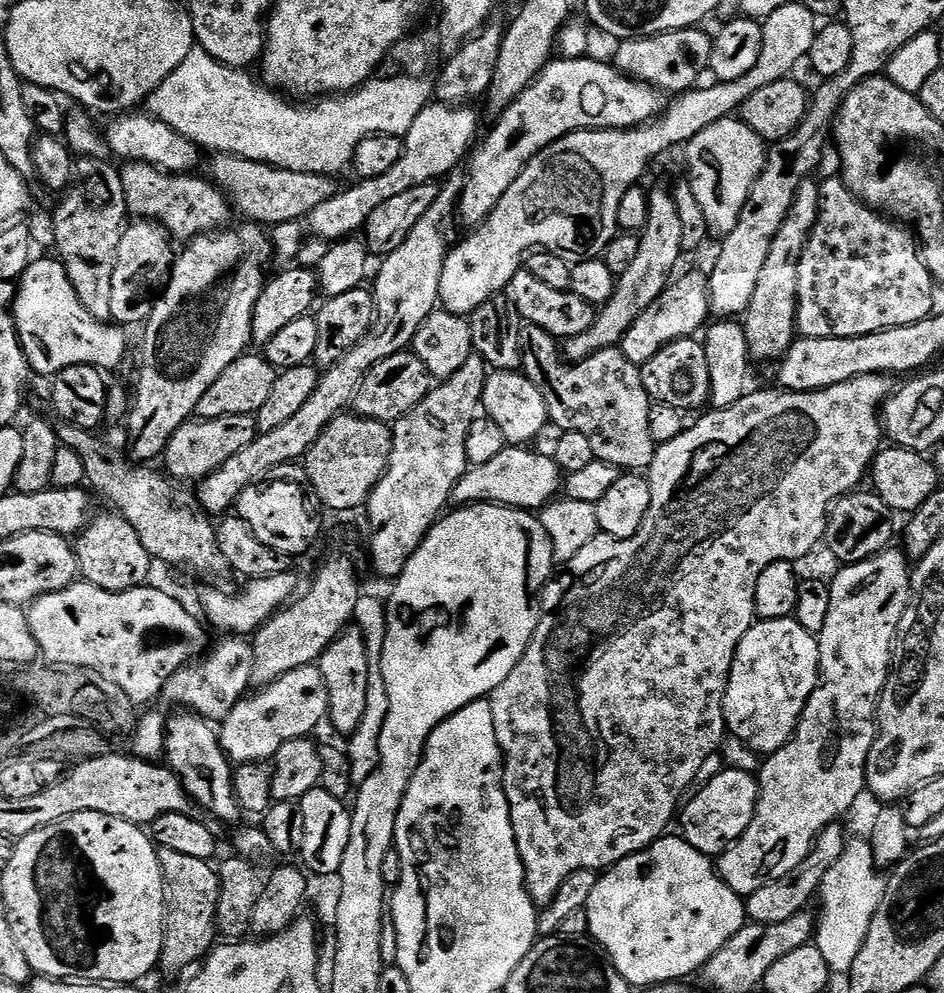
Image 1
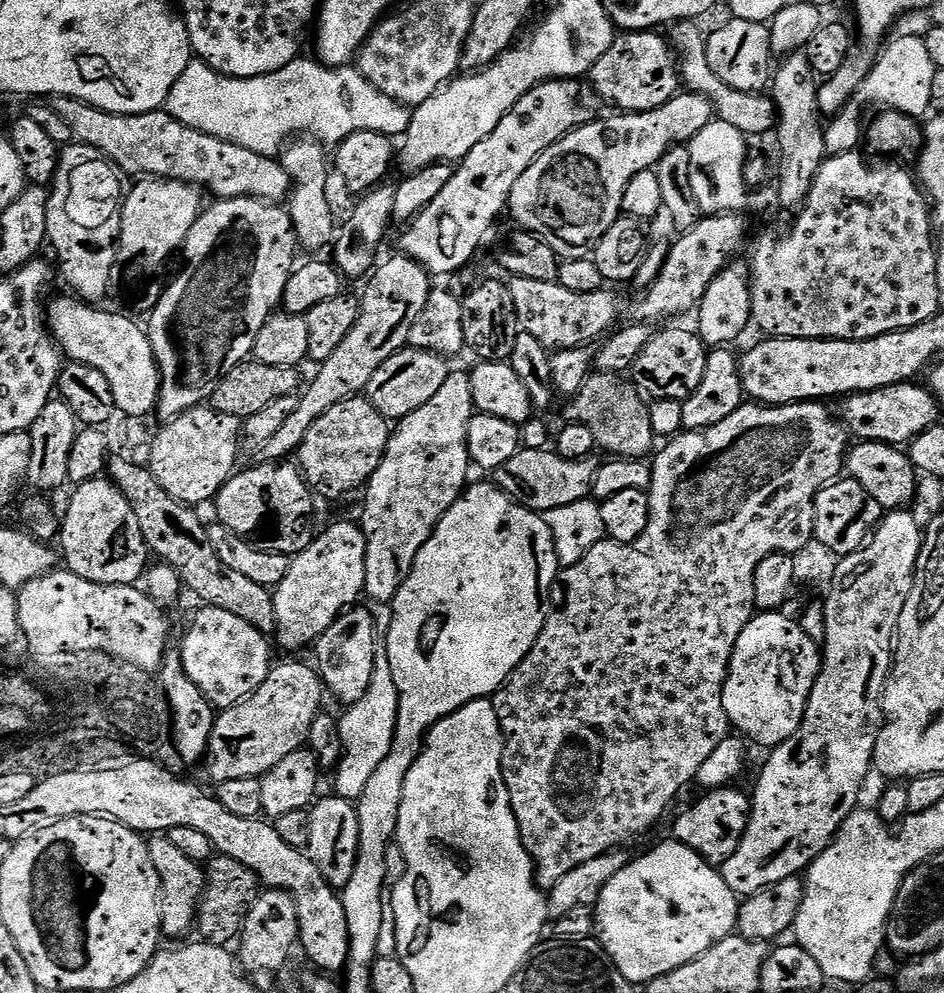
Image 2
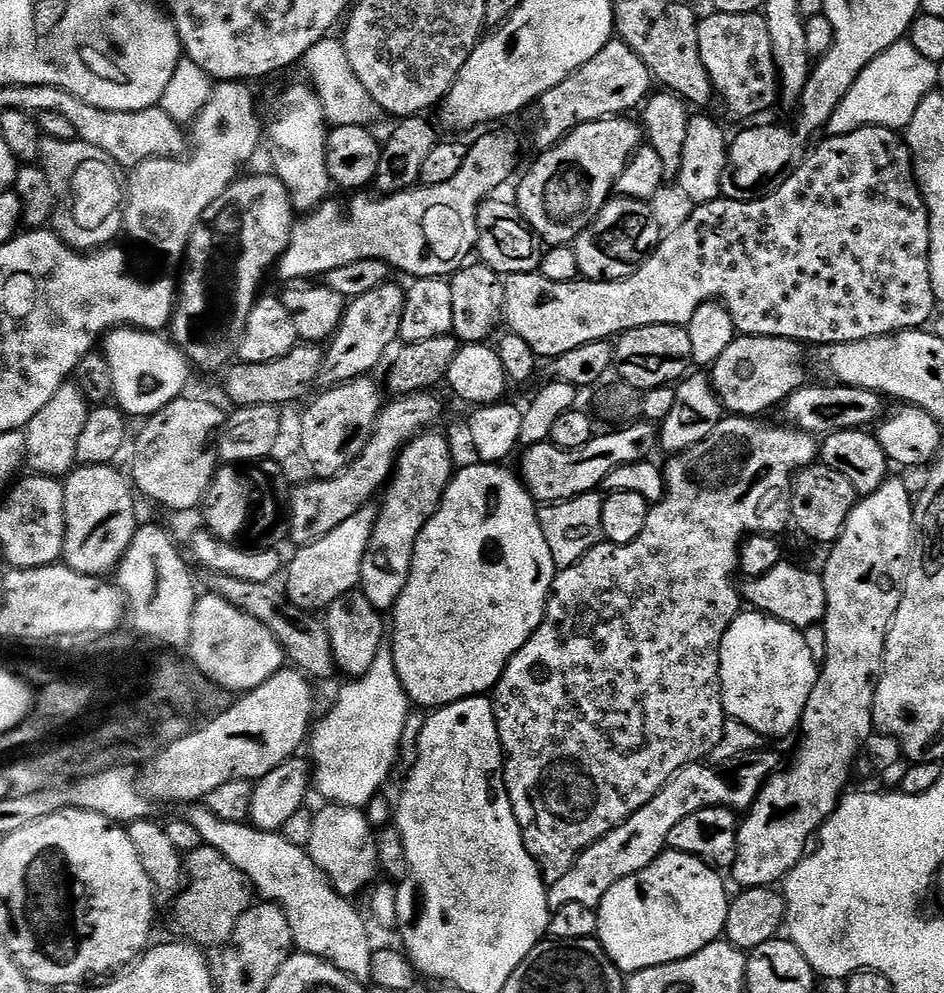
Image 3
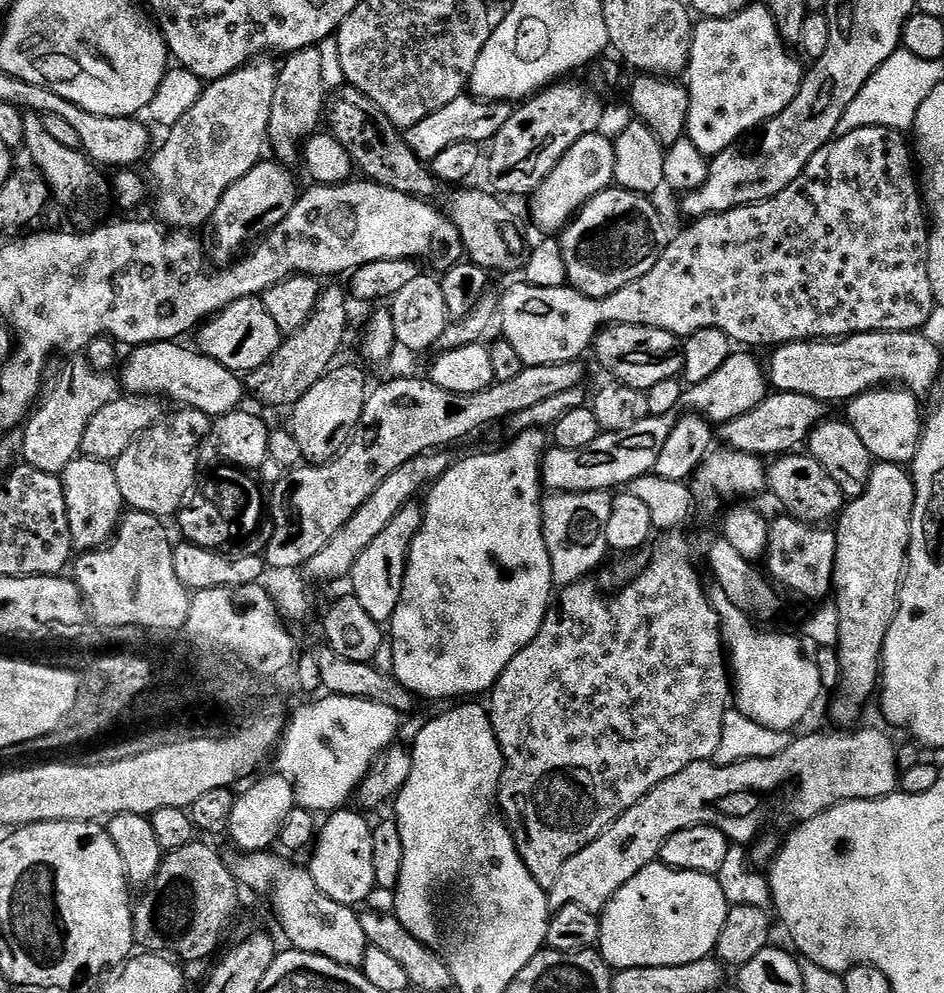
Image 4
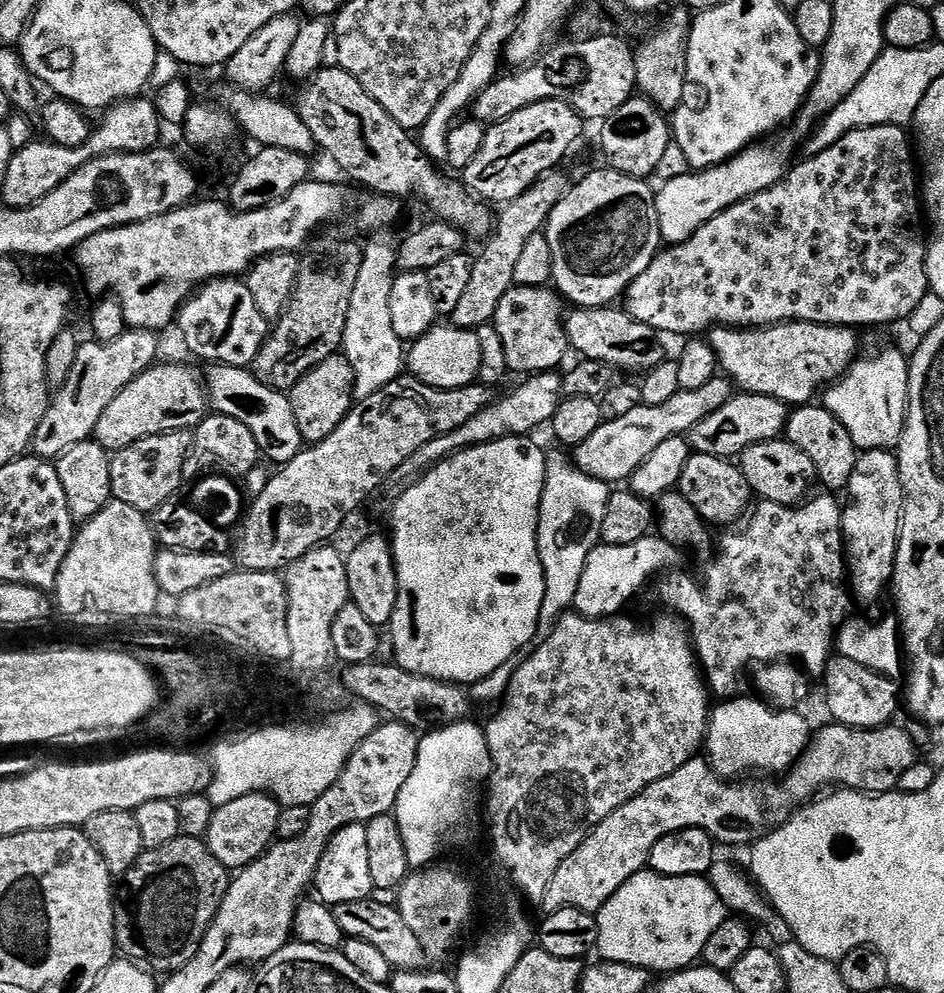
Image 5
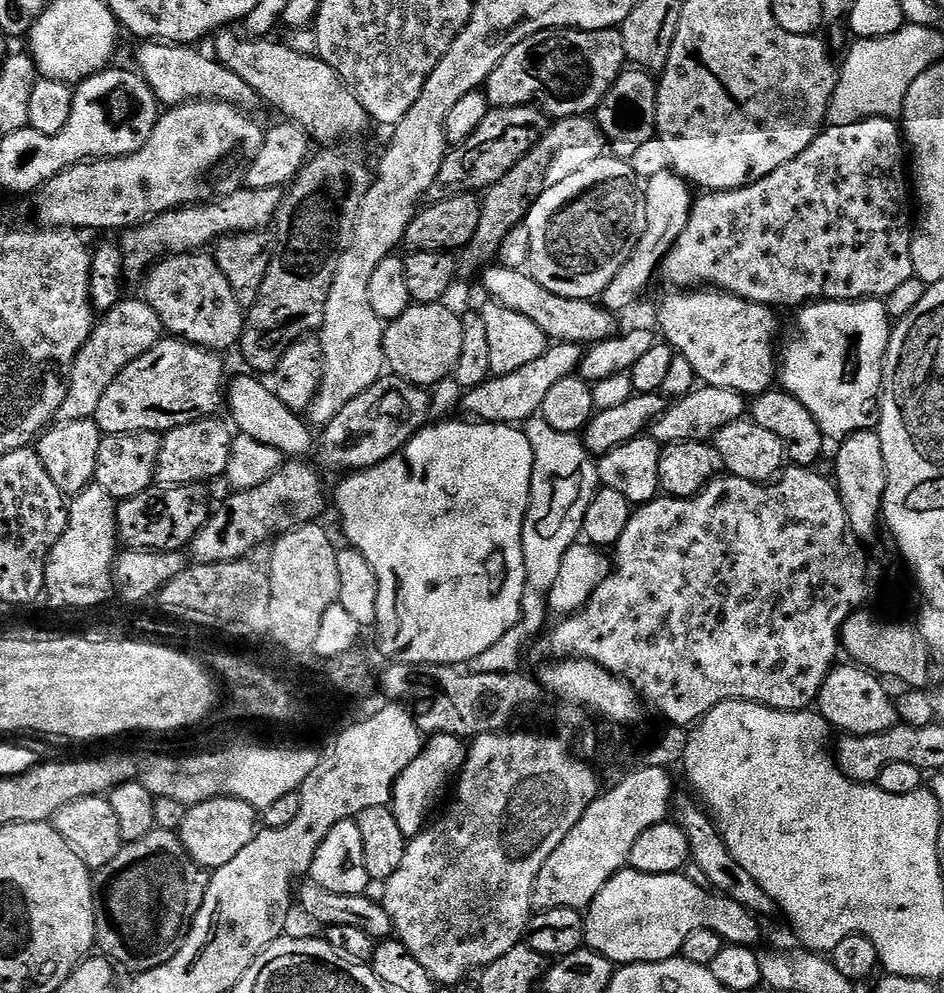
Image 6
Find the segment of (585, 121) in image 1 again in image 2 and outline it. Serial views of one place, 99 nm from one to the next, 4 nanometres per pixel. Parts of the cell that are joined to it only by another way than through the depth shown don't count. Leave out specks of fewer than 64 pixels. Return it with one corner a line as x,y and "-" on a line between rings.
575,79
571,80
545,80
544,83
534,86
524,95
517,104
508,111
506,118
494,126
494,130
470,154
466,154
463,160
459,161
458,167
453,171
450,182
426,210
422,210
407,225
408,232
400,236
399,251
408,256
411,260
417,260
425,270
433,277
448,276
459,268
464,268
476,256
480,243
488,236
488,231
496,224
500,211
508,208
508,199
514,190
514,182
530,170
534,161
544,153
547,148
554,146
565,134
572,132
580,125
589,123
590,115
580,105
580,88

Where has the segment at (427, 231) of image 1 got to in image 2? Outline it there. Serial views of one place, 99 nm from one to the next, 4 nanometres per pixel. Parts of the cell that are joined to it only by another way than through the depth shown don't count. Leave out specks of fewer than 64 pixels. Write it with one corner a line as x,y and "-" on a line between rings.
403,254
395,255
385,264
383,261
367,277
364,296
359,297
360,313
356,325
346,334
346,338
342,338
338,350
334,350
334,354
327,356
317,367
320,369
312,385
299,393
294,414
286,418
285,424
270,437
270,442
260,447
258,456
261,461
280,462
291,457
288,455
291,452
293,455
302,446
302,438
306,438
310,426
314,426
314,422
318,422
318,418
322,418
330,406
348,400
351,396
361,395
367,389
370,378
374,378
374,370
378,370
386,358
408,344
410,326
414,326
414,318
422,314
422,306
426,306
426,298
430,298
434,284
430,273
417,260
411,260

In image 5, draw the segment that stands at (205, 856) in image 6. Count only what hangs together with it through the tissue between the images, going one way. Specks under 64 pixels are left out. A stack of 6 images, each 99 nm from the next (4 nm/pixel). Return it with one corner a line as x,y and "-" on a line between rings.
251,792
242,798
234,798
230,802
219,805
212,813
206,833
206,843
210,854
222,862
229,870
245,868
250,862
257,860
277,839
276,826
282,811
281,805
271,795
263,792

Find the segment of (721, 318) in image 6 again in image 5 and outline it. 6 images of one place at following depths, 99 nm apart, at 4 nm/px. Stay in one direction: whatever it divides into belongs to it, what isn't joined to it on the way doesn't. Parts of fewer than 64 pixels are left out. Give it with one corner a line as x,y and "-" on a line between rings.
789,320
767,326
716,326
711,329
710,343
719,371
731,380
737,389
745,393
757,392
759,396
778,398
789,406
803,406
813,399
812,395
823,380
836,380
853,361
852,350
856,342
852,338
852,332
853,329
848,326

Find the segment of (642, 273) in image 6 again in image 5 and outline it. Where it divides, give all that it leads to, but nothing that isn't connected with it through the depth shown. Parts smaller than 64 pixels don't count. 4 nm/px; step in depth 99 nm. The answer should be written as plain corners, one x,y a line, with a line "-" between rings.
789,134
773,144
764,143
768,142
745,148
723,164
714,164
703,170
689,170
684,176
664,180
656,192
661,241
668,246
681,244
722,210
780,183
789,171
784,165
784,156
792,156
788,153
788,148
798,148
797,137

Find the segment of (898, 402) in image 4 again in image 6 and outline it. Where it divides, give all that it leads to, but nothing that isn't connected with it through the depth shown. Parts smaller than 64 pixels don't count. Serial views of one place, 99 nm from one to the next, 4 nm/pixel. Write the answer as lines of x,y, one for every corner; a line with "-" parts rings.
878,298
817,301
805,305
797,315
798,336
782,356
783,389
814,414
825,437
831,441
842,442
856,432
877,427
878,396
886,382
884,362
892,338
892,317
887,303

